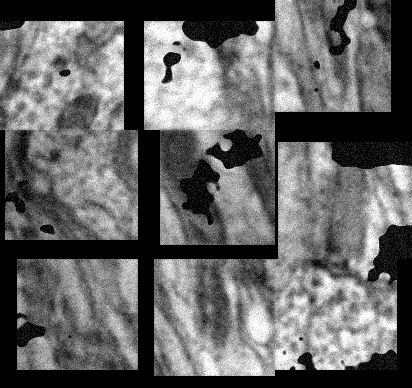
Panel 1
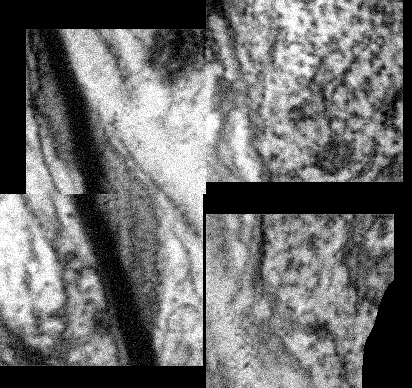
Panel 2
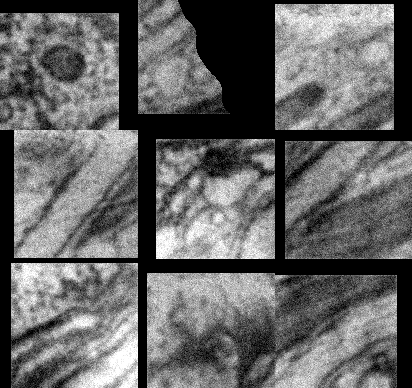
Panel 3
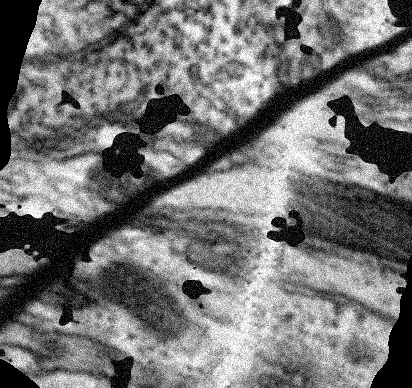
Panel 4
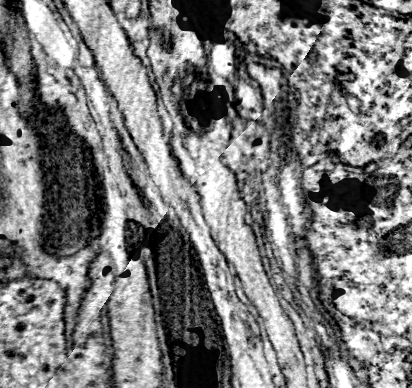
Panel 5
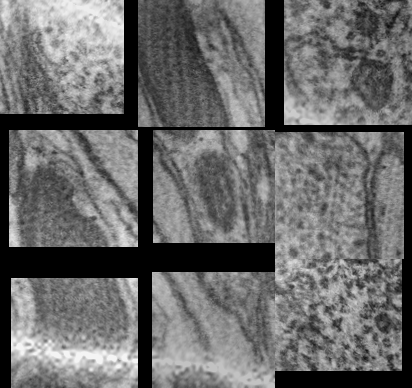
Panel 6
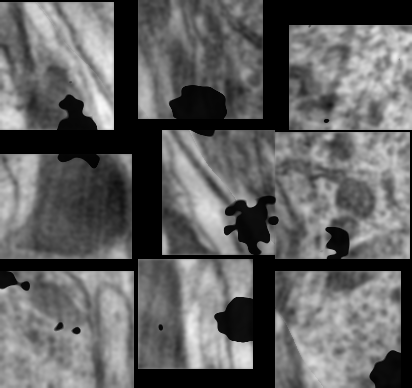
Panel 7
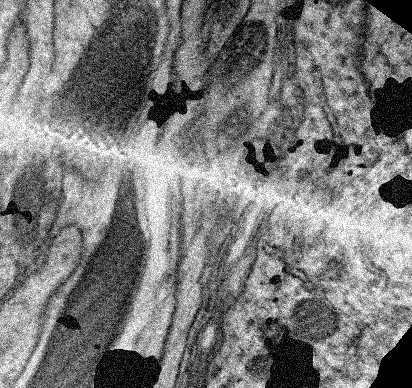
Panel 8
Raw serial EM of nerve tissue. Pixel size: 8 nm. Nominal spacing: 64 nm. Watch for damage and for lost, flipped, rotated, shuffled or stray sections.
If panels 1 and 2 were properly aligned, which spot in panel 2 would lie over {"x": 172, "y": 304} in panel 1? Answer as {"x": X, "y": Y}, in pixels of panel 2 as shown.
{"x": 119, "y": 40}

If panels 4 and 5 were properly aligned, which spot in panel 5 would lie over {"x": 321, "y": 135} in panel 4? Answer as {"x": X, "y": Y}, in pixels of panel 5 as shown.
{"x": 239, "y": 269}

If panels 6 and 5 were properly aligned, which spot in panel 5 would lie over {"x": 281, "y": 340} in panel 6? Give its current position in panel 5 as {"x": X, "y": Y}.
{"x": 305, "y": 99}

